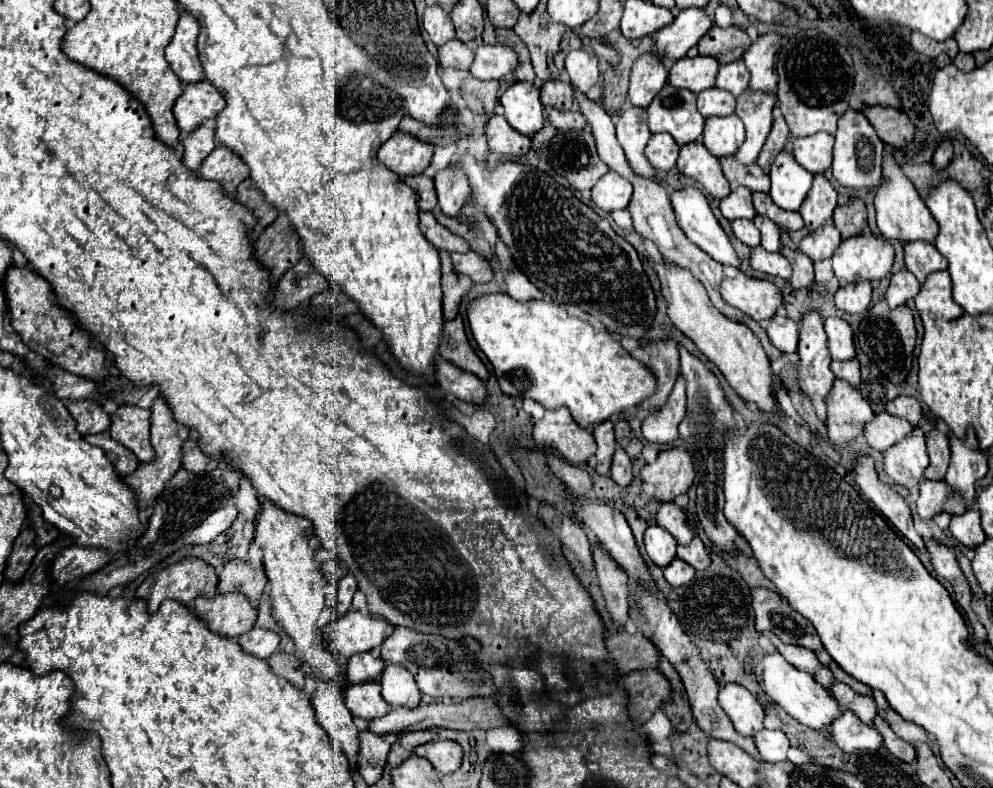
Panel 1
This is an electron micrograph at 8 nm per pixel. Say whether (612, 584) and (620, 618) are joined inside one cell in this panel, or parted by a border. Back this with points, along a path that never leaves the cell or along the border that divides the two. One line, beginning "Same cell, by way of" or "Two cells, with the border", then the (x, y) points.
Same cell, by way of (623, 601)

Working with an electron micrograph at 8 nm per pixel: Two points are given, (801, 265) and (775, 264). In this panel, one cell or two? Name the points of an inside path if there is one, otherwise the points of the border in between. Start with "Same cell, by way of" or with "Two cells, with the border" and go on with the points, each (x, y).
Two cells, with the border (779, 251), (780, 254), (784, 256), (784, 258), (787, 258), (788, 262), (792, 265), (792, 277), (789, 280)

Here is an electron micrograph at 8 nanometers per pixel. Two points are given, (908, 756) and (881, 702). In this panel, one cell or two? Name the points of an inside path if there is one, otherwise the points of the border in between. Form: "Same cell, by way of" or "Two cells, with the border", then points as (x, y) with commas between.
Two cells, with the border (877, 715), (880, 715), (900, 738), (913, 744)

